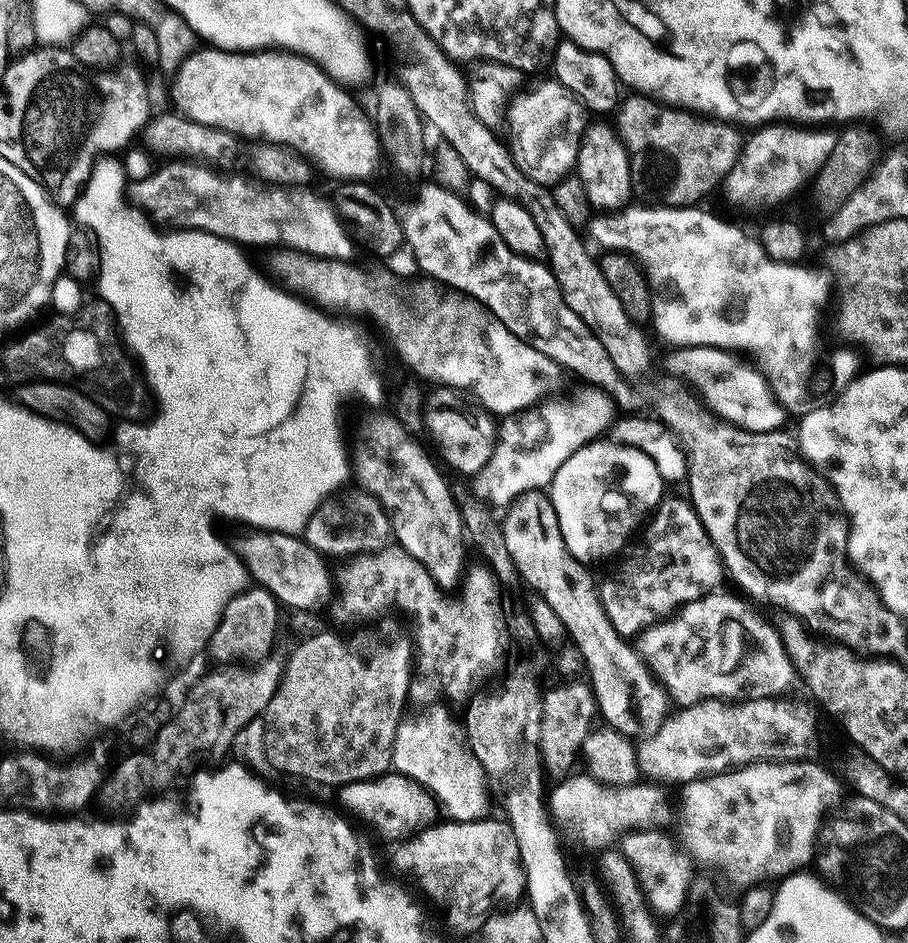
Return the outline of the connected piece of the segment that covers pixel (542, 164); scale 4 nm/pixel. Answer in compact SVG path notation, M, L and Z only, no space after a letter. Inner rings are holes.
M554 78L547 79L537 88L521 91L508 105L506 143L522 174L534 178L534 182L551 186L576 167L580 140L586 127L586 109L566 86Z

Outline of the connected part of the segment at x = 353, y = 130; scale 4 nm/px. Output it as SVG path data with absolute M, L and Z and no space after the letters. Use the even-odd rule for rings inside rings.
M211 46L201 47L186 57L180 68L174 75L176 81L176 96L182 104L181 111L188 119L205 124L218 130L226 130L235 136L242 136L245 140L253 142L267 142L269 144L283 144L286 148L291 148L293 152L300 153L309 164L320 168L328 176L333 176L336 182L368 182L375 174L376 167L382 164L382 149L380 147L380 137L376 135L376 126L371 115L368 116L360 109L360 104L345 87L331 80L313 60L299 56L296 52L286 52L283 50L261 50L258 52L225 52L222 48Z

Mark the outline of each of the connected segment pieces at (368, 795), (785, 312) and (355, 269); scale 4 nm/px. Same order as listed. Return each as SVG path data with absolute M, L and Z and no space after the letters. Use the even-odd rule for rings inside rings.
M387 772L370 780L359 780L339 787L341 806L373 828L384 840L400 842L437 821L440 804L436 796L418 783L397 772Z
M643 202L633 203L631 206L620 209L619 212L609 212L607 214L596 214L591 217L590 229L592 236L601 244L601 249L622 252L626 256L632 257L637 264L649 266L650 287L652 289L652 315L650 324L656 327L656 332L676 348L724 348L728 352L743 354L754 367L759 370L770 390L776 395L776 401L783 404L785 409L796 411L796 414L803 414L808 411L810 401L808 401L808 375L812 372L812 351L816 348L816 318L820 312L820 299L824 296L828 284L830 288L830 276L823 267L803 268L804 264L788 263L786 261L775 261L767 256L766 250L760 245L760 241L751 232L743 232L736 224L727 224L720 216L715 216L712 212L707 212L704 206L689 206L686 208L666 208L654 204Z
M296 254L293 255L293 257L293 260L280 260L276 264L277 270L280 271L281 278L285 280L283 283L287 285L293 293L299 294L305 301L311 302L315 307L321 310L327 310L329 313L344 314L340 312L349 312L352 316L365 316L366 319L373 320L373 322L388 335L388 340L392 343L393 350L400 355L401 362L404 363L414 375L421 376L424 380L433 380L431 382L433 385L454 388L461 393L467 394L475 403L479 404L484 411L492 413L493 417L500 418L500 416L504 416L510 412L518 412L532 403L532 405L539 403L544 397L549 395L548 387L550 387L559 376L562 376L562 369L559 364L555 364L553 360L546 358L546 354L542 354L534 346L530 346L522 338L518 338L513 332L506 330L504 323L496 319L487 308L484 308L476 303L475 300L455 290L445 290L439 283L433 282L431 279L421 279L420 289L418 289L413 296L408 296L407 290L404 289L394 277L387 276L384 272L363 272L363 270L356 265L356 262L313 258L307 254Z

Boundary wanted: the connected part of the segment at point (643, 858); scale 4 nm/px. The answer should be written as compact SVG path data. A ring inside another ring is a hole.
M649 829L634 831L623 836L620 842L620 851L630 861L636 870L639 886L644 894L644 900L655 915L670 918L684 907L688 888L694 879L693 861L684 850L666 835L665 831Z

